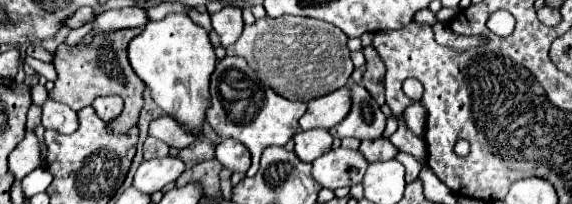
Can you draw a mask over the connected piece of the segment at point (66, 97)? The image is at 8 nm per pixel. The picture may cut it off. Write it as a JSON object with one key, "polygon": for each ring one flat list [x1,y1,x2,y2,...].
{"polygon":[[121,29,111,35,97,35,97,39,93,39,91,47,59,45,55,59,53,59,53,65,57,69,57,79,55,79,55,87,49,91,49,99,61,101,61,103,69,105,73,111,79,111,101,95,119,95,125,101,121,131,127,131,129,127,137,125,137,119,139,119,139,113,143,107,145,83,135,75,135,71,129,65,127,45,139,33,141,33,141,29]]}

